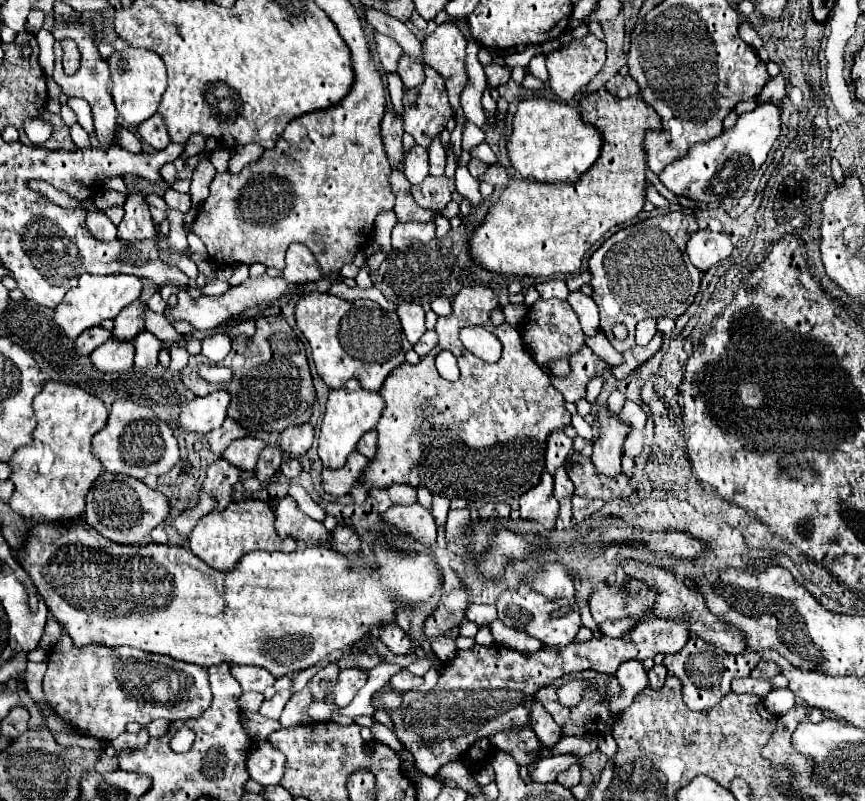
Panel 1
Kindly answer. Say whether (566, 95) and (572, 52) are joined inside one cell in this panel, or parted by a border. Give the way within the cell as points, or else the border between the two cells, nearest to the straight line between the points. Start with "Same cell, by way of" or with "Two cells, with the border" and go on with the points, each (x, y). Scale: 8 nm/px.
Same cell, by way of (575, 82)

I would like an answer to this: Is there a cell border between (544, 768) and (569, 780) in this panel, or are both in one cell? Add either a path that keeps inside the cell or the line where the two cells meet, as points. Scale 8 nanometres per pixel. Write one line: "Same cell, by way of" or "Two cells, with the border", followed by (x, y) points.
Two cells, with the border (556, 782), (557, 775), (560, 775), (562, 772), (567, 771), (569, 767), (572, 767), (573, 765), (581, 766)

